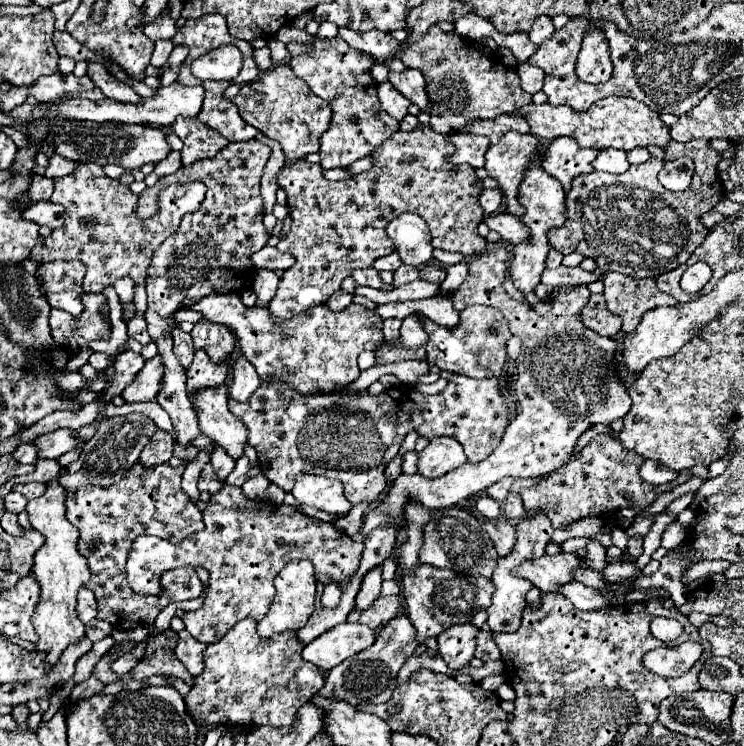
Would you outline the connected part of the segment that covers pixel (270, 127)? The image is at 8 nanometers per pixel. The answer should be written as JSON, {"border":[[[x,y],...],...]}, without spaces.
{"border":[[[289,64],[275,66],[263,72],[255,82],[241,86],[235,104],[247,124],[281,144],[289,162],[301,160],[311,152],[319,152],[319,136],[329,130],[333,118],[329,104],[315,96],[309,86],[291,72]]]}

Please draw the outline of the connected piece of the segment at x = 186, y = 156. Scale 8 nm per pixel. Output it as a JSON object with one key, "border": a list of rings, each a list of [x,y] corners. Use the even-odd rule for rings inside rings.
{"border":[[[179,116],[171,124],[171,132],[183,140],[183,150],[181,150],[183,166],[191,166],[197,160],[211,158],[223,146],[227,146],[227,140],[221,134],[213,132],[211,128],[201,124],[197,118]]]}

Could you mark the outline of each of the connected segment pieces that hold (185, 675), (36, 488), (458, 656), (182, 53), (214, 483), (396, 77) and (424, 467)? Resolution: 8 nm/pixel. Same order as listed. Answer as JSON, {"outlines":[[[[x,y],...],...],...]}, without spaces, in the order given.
{"outlines":[[[[165,650],[165,652],[155,652],[155,656],[151,654],[149,658],[141,660],[141,662],[129,672],[129,676],[135,678],[135,680],[145,680],[145,678],[155,676],[155,674],[181,676],[187,684],[191,684],[191,678],[193,678],[193,676],[185,670],[185,666],[183,666],[169,650]]],[[[29,482],[29,484],[15,486],[13,490],[23,492],[23,494],[31,500],[31,498],[39,498],[39,496],[43,496],[43,494],[45,494],[45,484],[39,484],[39,482]]],[[[467,622],[467,624],[455,624],[447,628],[441,636],[437,636],[439,654],[451,668],[463,668],[475,656],[477,632],[479,628]]],[[[175,46],[166,63],[160,68],[161,71],[164,72],[170,66],[182,64],[188,53],[187,46]]],[[[205,464],[205,468],[201,470],[201,476],[199,476],[199,490],[207,490],[207,492],[217,492],[221,490],[221,482],[217,480],[215,472],[213,472],[213,466],[211,464]]],[[[405,70],[401,74],[389,72],[389,82],[413,104],[417,104],[423,112],[429,112],[429,96],[425,90],[425,78],[419,70]]],[[[437,438],[437,440],[431,440],[423,452],[419,452],[417,472],[425,478],[439,478],[439,476],[459,468],[465,462],[467,462],[467,458],[457,440]]]]}

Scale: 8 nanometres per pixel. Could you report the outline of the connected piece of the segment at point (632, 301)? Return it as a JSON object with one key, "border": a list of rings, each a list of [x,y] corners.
{"border":[[[617,272],[605,274],[605,300],[607,310],[623,320],[623,332],[633,332],[647,310],[659,306],[677,306],[673,296],[661,292],[655,278],[631,278]]]}

